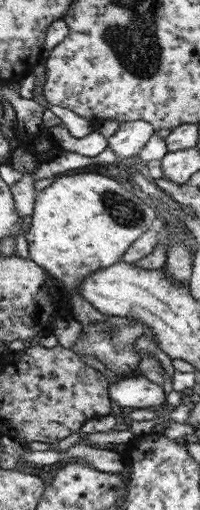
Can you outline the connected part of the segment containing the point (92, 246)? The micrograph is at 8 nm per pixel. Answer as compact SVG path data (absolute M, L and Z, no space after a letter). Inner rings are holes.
M77 173L54 177L54 182L37 192L33 201L30 226L25 232L28 257L30 261L48 272L51 277L61 282L63 292L67 293L70 316L80 325L101 322L105 315L88 304L77 292L77 284L82 277L96 270L104 269L120 262L128 245L134 242L142 232L148 230L154 220L154 211L140 198L126 192L124 188L110 177L99 173Z

